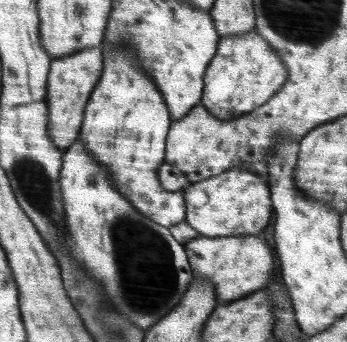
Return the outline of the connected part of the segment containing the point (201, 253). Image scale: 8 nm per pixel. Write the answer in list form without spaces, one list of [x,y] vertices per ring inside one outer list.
[[[201,236],[187,241],[183,247],[192,266],[193,276],[196,276],[198,280],[210,278],[212,284],[218,281],[218,293],[222,293],[222,301],[218,301],[218,305],[248,296],[264,288],[272,279],[274,253],[262,236]]]

